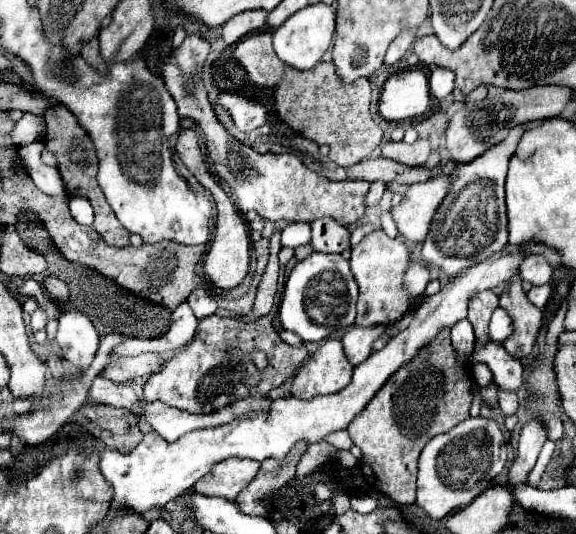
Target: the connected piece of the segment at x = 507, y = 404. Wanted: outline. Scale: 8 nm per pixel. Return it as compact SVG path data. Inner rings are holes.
M498 390L498 402L500 402L500 410L504 416L512 416L516 414L518 410L518 396L514 392L504 392L504 390Z

